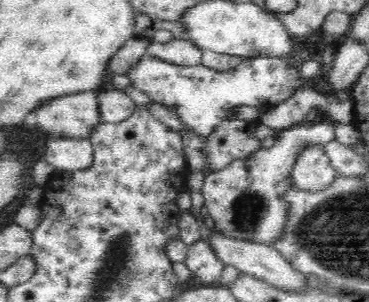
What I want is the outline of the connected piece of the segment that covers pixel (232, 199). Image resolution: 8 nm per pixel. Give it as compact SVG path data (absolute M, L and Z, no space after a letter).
M325 120L315 126L296 125L276 132L274 146L260 149L250 157L233 161L225 169L205 174L202 184L204 204L215 228L234 238L271 244L286 224L286 204L279 198L290 186L288 174L304 150L333 140L336 126Z

